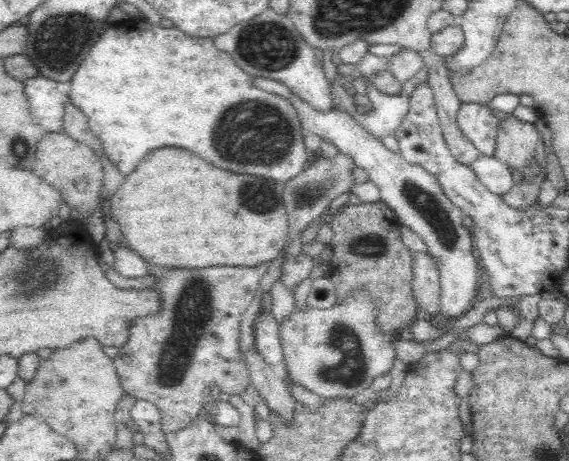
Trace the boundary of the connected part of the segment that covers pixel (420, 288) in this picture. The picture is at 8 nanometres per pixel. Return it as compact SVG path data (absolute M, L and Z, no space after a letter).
M412 254L412 269L412 289L418 310L426 316L438 316L441 313L441 284L437 263L428 254Z

